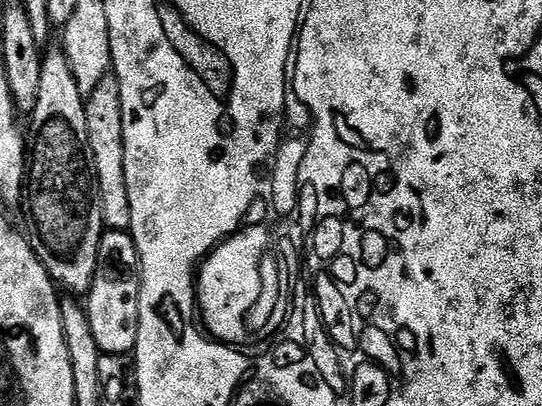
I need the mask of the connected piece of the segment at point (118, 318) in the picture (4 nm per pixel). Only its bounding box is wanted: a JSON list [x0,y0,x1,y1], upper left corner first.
[86,231,140,356]

